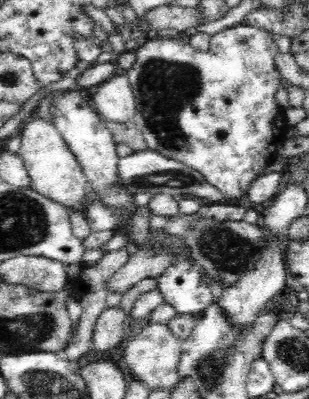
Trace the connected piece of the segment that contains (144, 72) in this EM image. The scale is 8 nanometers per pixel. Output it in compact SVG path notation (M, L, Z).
M236 24L231 29L226 29L211 37L211 43L208 50L196 51L193 49L186 39L166 39L159 38L157 35L150 34L146 36L140 47L134 51L136 61L134 67L125 74L128 77L133 94L135 97L136 111L133 115L133 122L137 129L143 134L145 143L149 150L156 152L172 161L182 162L186 166L192 167L195 171L200 172L204 176L204 181L211 183L212 186L222 192L224 198L242 197L244 193L250 189L254 179L272 164L278 156L278 147L287 141L287 132L289 124L284 117L284 109L280 107L276 100L276 91L283 85L286 85L283 76L278 71L275 60L278 53L278 45L274 42L273 34L270 31L260 30L258 27L250 27L247 25Z

